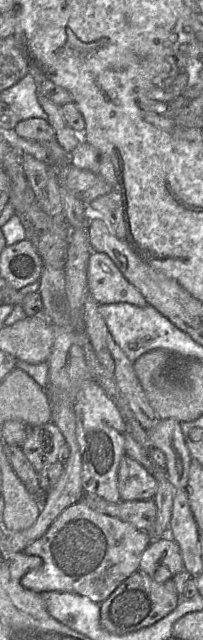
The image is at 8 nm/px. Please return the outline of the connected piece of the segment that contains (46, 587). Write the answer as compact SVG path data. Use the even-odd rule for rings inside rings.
M79 501L64 509L41 538L24 548L22 552L40 557L42 564L23 577L22 585L38 593L73 592L87 596L96 603L102 603L125 579L138 570L142 554L151 542L152 538L147 531L140 530L131 523L114 516L93 510Z

